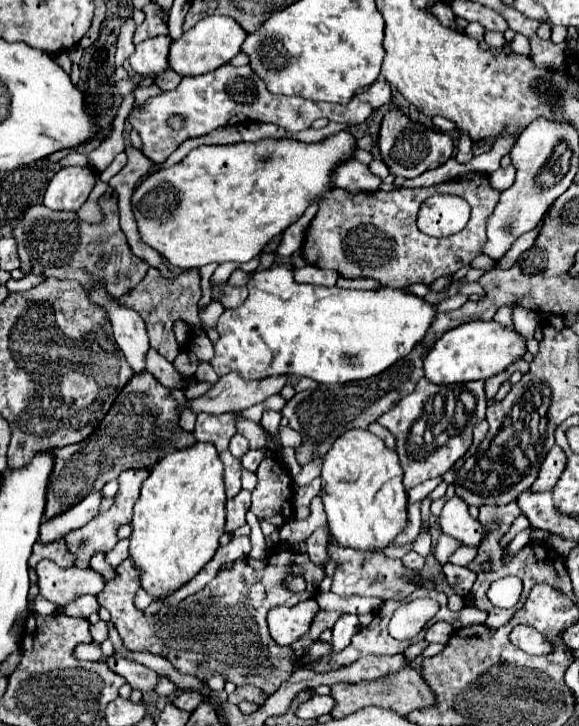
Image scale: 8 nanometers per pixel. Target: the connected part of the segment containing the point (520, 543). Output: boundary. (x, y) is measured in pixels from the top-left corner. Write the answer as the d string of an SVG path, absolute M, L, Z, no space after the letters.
M529 527L521 532L519 532L515 538L509 543L508 549L509 549L509 555L515 554L515 552L518 552L522 547L527 545L530 542L530 532L531 528Z

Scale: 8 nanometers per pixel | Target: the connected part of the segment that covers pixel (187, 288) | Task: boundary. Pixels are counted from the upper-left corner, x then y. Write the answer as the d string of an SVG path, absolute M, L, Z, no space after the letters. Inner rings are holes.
M151 268L147 272L147 276L141 280L141 284L137 284L129 294L121 296L121 302L125 306L137 306L137 312L143 316L143 320L147 324L151 346L169 362L173 362L179 352L179 346L173 336L173 322L177 318L181 318L181 320L187 320L189 326L193 326L193 328L199 326L199 322L201 322L197 316L197 312L199 312L197 302L201 298L200 282L199 270L185 270L185 272L177 274L175 278L163 278L157 268ZM175 302L181 302L181 304L175 304Z

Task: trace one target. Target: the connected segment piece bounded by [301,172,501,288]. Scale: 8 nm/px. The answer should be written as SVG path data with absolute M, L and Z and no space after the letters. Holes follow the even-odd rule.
M479 172L457 176L449 182L429 188L401 188L393 192L379 190L375 194L349 194L347 190L337 188L335 192L327 194L327 198L319 204L317 214L305 232L301 256L313 266L337 270L343 278L375 278L389 288L403 288L415 282L431 284L439 276L447 276L463 266L469 266L471 260L479 256L479 246L487 242L487 218L491 216L491 210L497 206L499 194L501 192L489 186L487 174L479 174ZM435 194L453 194L463 198L467 204L471 204L471 218L461 232L447 238L433 238L433 236L423 236L423 232L417 228L417 214L421 210L421 204Z

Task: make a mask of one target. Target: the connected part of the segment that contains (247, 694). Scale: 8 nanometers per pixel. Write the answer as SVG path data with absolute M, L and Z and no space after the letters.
M245 686L245 688L237 688L235 690L235 694L233 696L229 696L229 702L231 704L238 705L243 701L257 702L257 704L263 704L263 696L261 696L261 692L257 690L257 688L253 688L253 686Z

